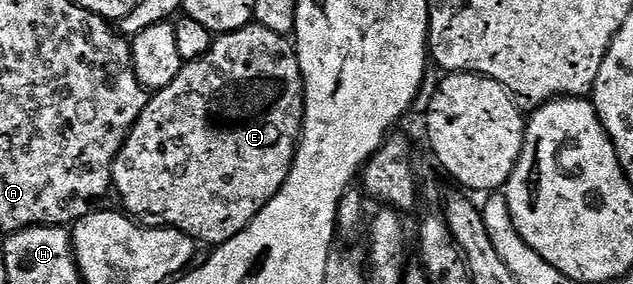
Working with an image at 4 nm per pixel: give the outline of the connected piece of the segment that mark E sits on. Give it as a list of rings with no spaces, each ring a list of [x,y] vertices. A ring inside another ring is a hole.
[[[249,24],[231,30],[229,34],[221,34],[213,41],[211,50],[192,62],[181,65],[178,76],[170,80],[163,88],[155,91],[149,97],[144,111],[133,124],[120,154],[112,162],[110,171],[110,186],[120,197],[120,202],[125,211],[135,221],[149,228],[171,228],[180,230],[197,243],[209,242],[209,247],[221,246],[230,241],[238,232],[245,230],[256,219],[256,213],[262,209],[274,195],[280,191],[282,184],[292,171],[292,159],[296,157],[296,148],[304,125],[304,81],[300,65],[296,59],[296,47],[283,34],[275,34],[270,28],[257,24]]]

